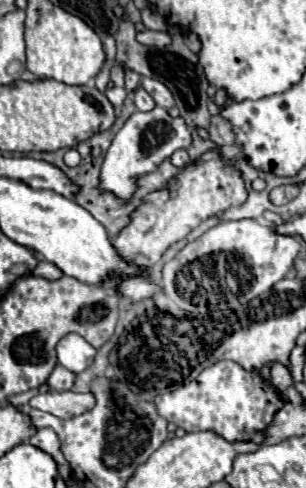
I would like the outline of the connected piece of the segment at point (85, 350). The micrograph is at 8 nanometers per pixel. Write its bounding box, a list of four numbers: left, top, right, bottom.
[56,333,96,373]

